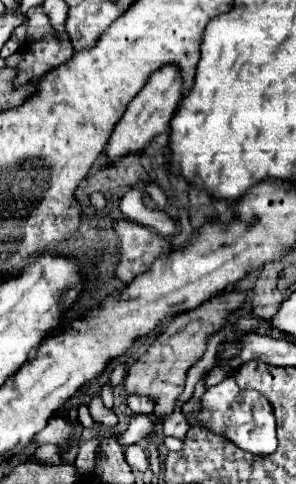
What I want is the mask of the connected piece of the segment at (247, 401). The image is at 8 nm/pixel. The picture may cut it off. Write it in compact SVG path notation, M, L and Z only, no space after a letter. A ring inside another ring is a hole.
M228 376L224 382L220 382L214 388L208 388L204 396L200 398L200 410L188 414L190 426L202 426L214 432L216 436L222 436L236 444L238 448L244 448L246 452L252 452L256 456L268 456L276 450L276 420L274 412L268 400L256 390L243 390L236 386L234 376ZM236 396L243 396L243 402L236 402ZM268 414L268 418L266 418ZM242 416L258 416L260 418L242 418Z

